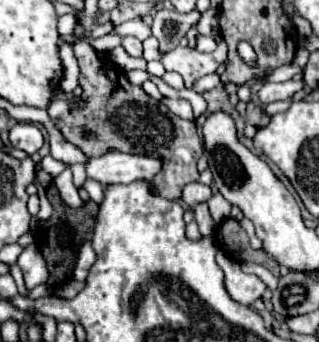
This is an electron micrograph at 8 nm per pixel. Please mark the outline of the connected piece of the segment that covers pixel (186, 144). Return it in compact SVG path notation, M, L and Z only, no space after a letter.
M84 40L74 44L74 56L78 60L80 66L80 78L78 84L82 86L82 106L72 106L68 114L58 118L58 130L62 132L62 136L72 142L74 146L78 146L86 156L102 156L110 150L116 152L128 152L128 154L148 154L148 156L156 156L162 160L162 170L156 174L154 186L158 196L166 198L166 200L178 200L182 196L182 188L188 182L196 182L198 180L198 170L196 170L196 162L202 156L204 148L202 148L202 138L196 132L194 122L190 120L182 120L178 116L174 116L168 106L160 104L158 100L150 98L142 86L134 86L130 84L128 76L124 70L120 70L116 64L112 62L104 62L98 52Z

